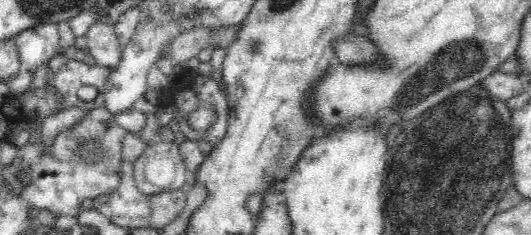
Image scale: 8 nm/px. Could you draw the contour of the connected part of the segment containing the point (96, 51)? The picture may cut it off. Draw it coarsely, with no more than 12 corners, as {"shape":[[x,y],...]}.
{"shape":[[98,20],[85,36],[93,64],[112,70],[122,52],[112,24]]}

